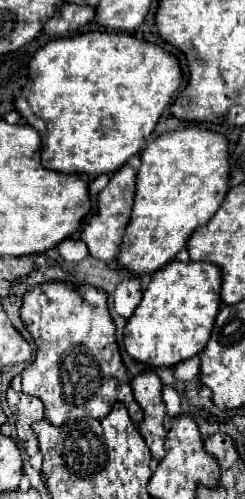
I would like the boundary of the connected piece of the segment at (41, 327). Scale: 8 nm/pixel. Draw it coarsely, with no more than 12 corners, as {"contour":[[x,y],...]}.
{"contour":[[35,285],[21,319],[37,345],[23,393],[53,425],[135,423],[103,289]]}

